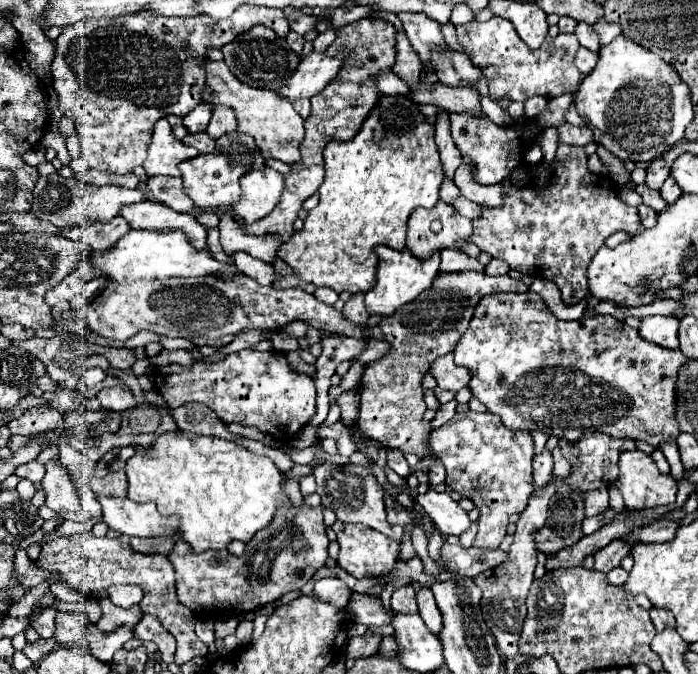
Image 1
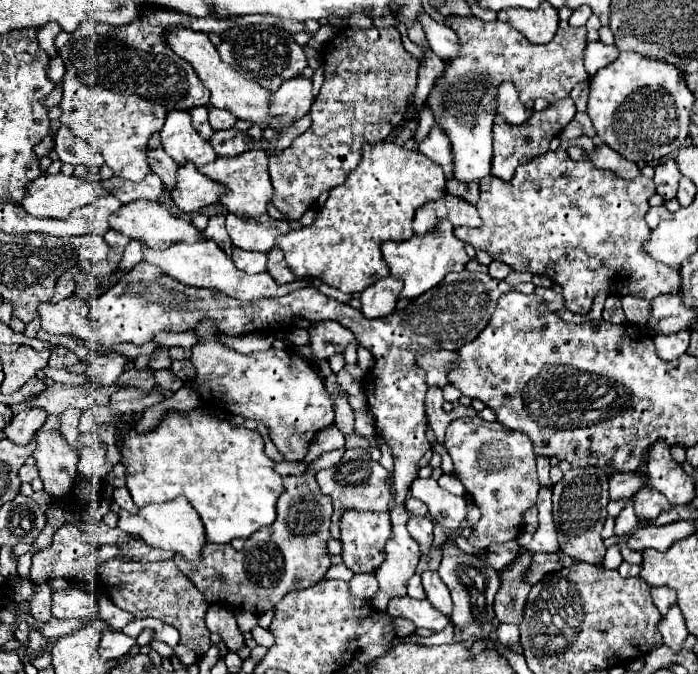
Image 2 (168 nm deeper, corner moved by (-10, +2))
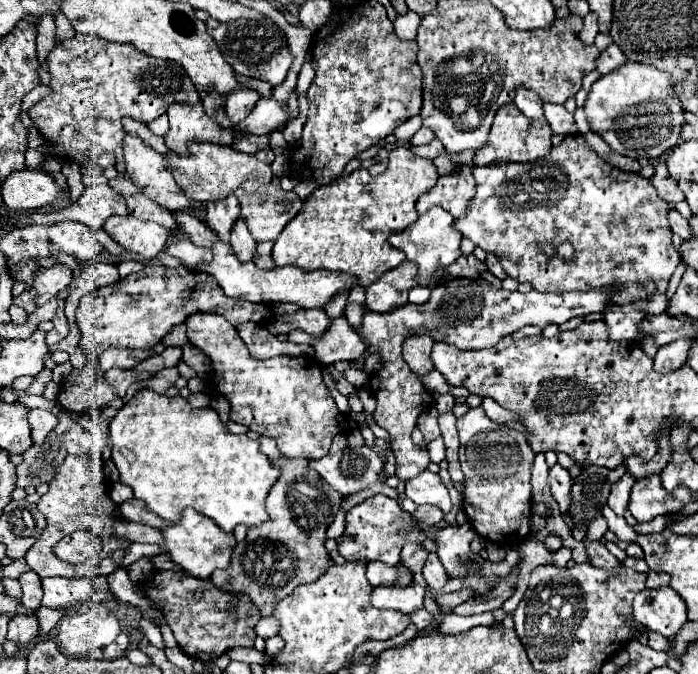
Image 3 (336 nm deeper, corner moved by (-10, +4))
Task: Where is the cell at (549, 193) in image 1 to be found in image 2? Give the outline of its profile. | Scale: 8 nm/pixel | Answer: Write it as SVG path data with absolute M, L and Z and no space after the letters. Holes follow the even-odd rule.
M591 137L563 139L557 151L547 151L539 159L517 167L511 181L497 177L487 177L481 181L481 199L477 211L483 225L477 229L455 227L455 235L471 243L475 249L485 249L493 259L507 263L515 271L531 271L533 275L547 275L553 283L563 287L563 299L567 309L585 315L599 291L615 291L615 287L625 285L629 295L639 295L645 299L655 299L663 293L679 293L681 277L675 269L651 258L643 249L643 241L649 237L649 227L645 223L645 213L649 209L647 197L655 193L653 179L639 177L635 181L625 181L613 171L597 169L591 159L571 161L567 155L569 145L579 145L593 153L595 145Z

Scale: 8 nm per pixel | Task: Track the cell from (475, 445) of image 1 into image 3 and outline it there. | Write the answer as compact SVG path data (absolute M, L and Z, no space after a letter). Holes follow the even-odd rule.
M481 407L469 409L457 419L457 431L461 441L459 461L465 473L463 509L467 521L483 539L517 549L531 535L531 467L535 459L531 445L515 429L491 421ZM477 451L485 451L485 455Z

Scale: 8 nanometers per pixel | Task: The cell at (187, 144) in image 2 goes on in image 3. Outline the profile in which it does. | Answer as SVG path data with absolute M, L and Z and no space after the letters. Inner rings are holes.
M203 103L171 105L171 109L167 109L167 115L171 131L167 133L165 143L179 155L187 155L187 145L191 141L209 141L219 145L231 145L233 141L233 129L223 129L219 123L215 123L205 113Z

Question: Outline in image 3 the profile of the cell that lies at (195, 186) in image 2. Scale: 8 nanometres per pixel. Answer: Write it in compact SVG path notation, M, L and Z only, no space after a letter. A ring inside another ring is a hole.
M131 133L125 135L123 139L123 157L125 157L125 177L131 179L131 183L151 201L157 205L163 205L169 211L183 211L193 205L191 199L187 199L177 183L173 181L173 175L165 169L163 165L163 155L155 153L147 143L143 143L139 137L133 137Z

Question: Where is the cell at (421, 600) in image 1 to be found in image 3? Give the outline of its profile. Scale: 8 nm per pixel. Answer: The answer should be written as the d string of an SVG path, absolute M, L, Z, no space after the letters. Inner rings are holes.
M429 553L423 567L423 577L431 589L441 589L447 583L447 571L443 569L437 553Z

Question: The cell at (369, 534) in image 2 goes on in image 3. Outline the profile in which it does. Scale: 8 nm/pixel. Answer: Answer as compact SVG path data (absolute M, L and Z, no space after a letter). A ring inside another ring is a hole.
M373 495L347 511L347 527L337 539L337 551L347 561L383 561L387 565L397 565L401 547L409 541L425 541L425 533L419 529L413 515L403 511L401 505L387 495Z

